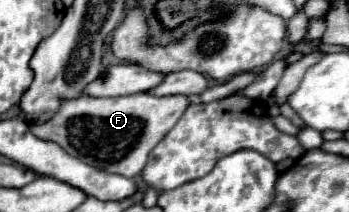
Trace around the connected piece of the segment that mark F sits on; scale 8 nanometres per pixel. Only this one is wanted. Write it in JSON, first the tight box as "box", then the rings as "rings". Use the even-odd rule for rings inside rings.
{"box":[31,93,189,177],"rings":[[[137,93],[127,97],[89,97],[65,101],[59,113],[43,125],[31,125],[35,137],[59,143],[69,155],[109,173],[135,177],[143,171],[149,151],[173,129],[189,107],[187,95],[155,97]]]}

